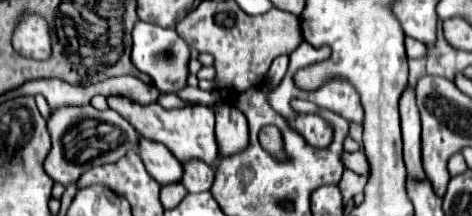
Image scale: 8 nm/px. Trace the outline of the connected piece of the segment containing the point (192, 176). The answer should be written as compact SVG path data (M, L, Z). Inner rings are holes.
M184 164L184 186L188 192L210 190L214 184L214 172L208 164Z

